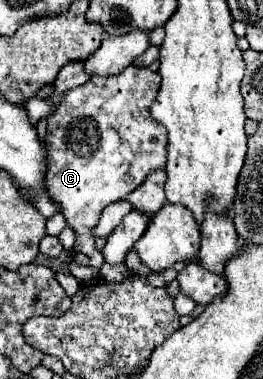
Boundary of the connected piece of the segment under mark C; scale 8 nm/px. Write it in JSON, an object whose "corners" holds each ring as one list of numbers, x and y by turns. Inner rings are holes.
{"corners":[[131,64,115,76,93,76,89,82,71,88,63,94,61,102,47,118,49,128,45,142,49,148,49,194,61,206,61,214,67,218,67,226,71,226,77,232,73,250,87,254,91,258,91,268,95,272,99,272,105,262,101,252,95,250,95,242,89,240,89,228,93,228,97,216,101,216,105,206,125,200,127,194,139,188,153,170,163,170,167,164,167,132,147,114,157,96,159,86,161,76,157,72]]}

